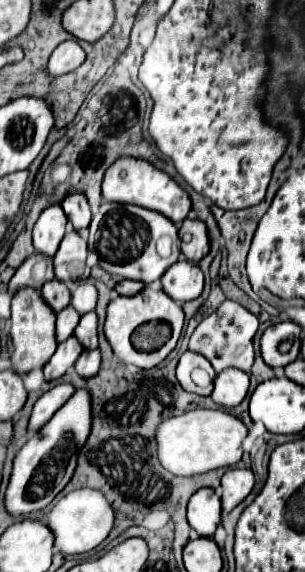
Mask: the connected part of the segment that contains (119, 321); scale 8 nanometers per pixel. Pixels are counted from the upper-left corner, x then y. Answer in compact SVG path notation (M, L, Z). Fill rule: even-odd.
M145 286L145 290L141 290L139 294L135 296L117 296L115 300L109 302L107 306L107 320L105 320L105 336L115 352L115 356L123 358L125 362L129 364L135 364L137 368L143 368L143 370L149 370L149 368L155 368L157 364L161 364L169 352L175 348L179 336L181 336L181 330L183 330L183 322L185 322L185 314L183 314L183 308L179 302L173 302L163 290L151 290L149 286ZM151 320L165 320L171 324L173 328L173 336L167 344L163 344L159 350L153 350L153 352L139 352L131 346L129 338L133 334L133 330L139 326L139 324L145 324L145 322L151 322Z

